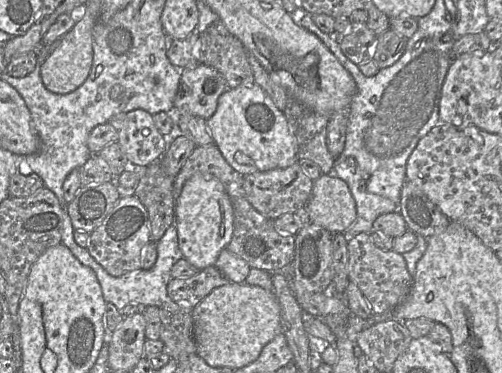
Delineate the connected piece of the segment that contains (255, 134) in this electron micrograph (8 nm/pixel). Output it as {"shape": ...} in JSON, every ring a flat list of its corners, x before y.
{"shape":[[256,83,223,92,218,98,215,113,206,123,226,162,243,176,283,169,298,161,296,140,283,112]]}

